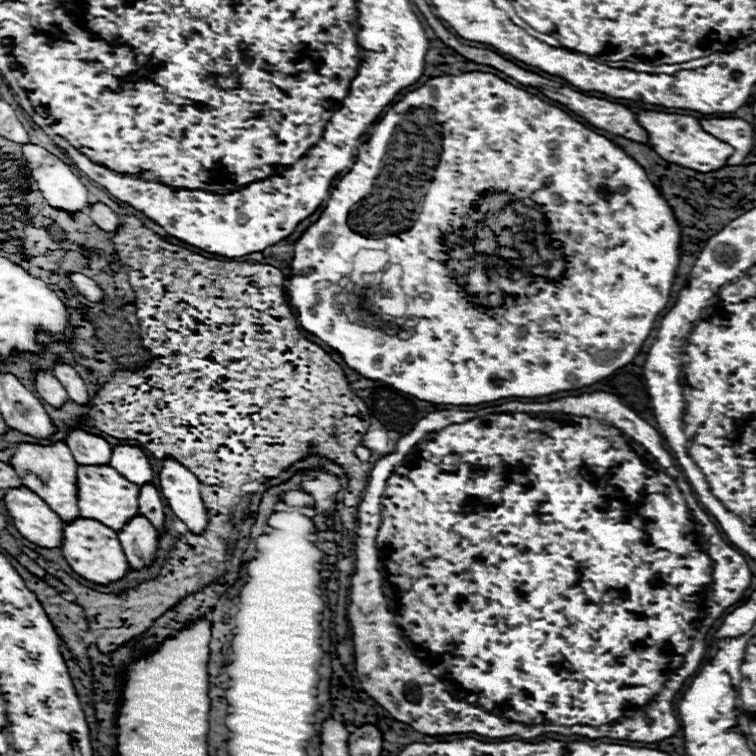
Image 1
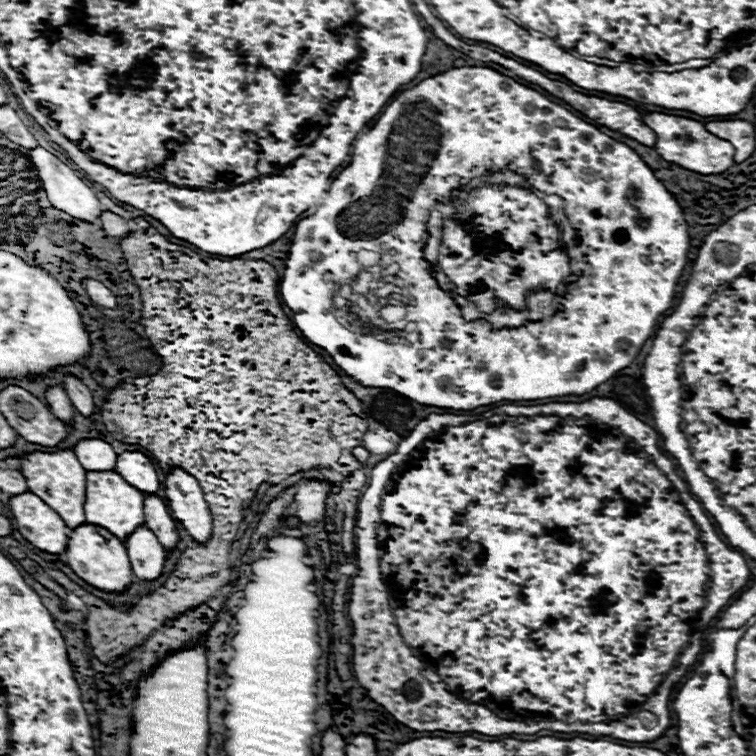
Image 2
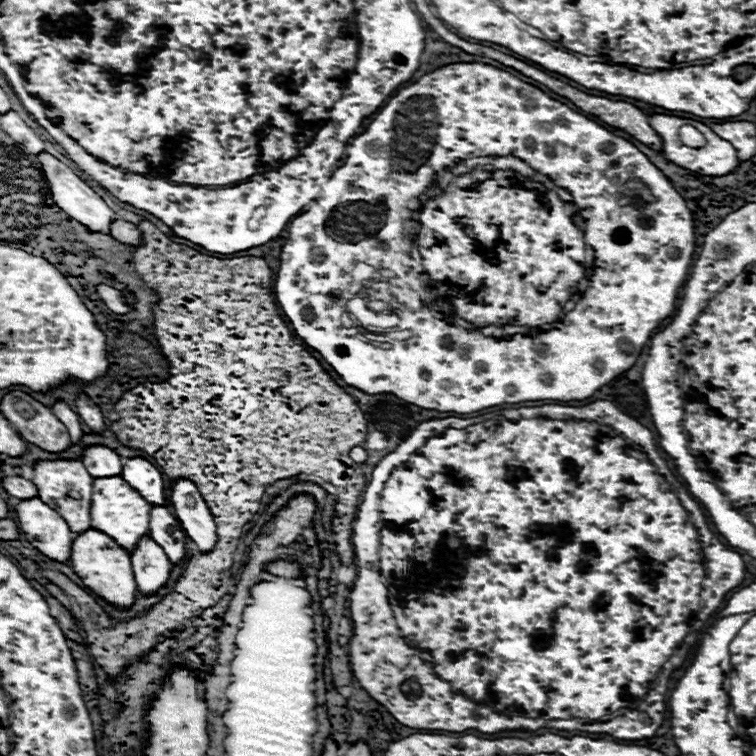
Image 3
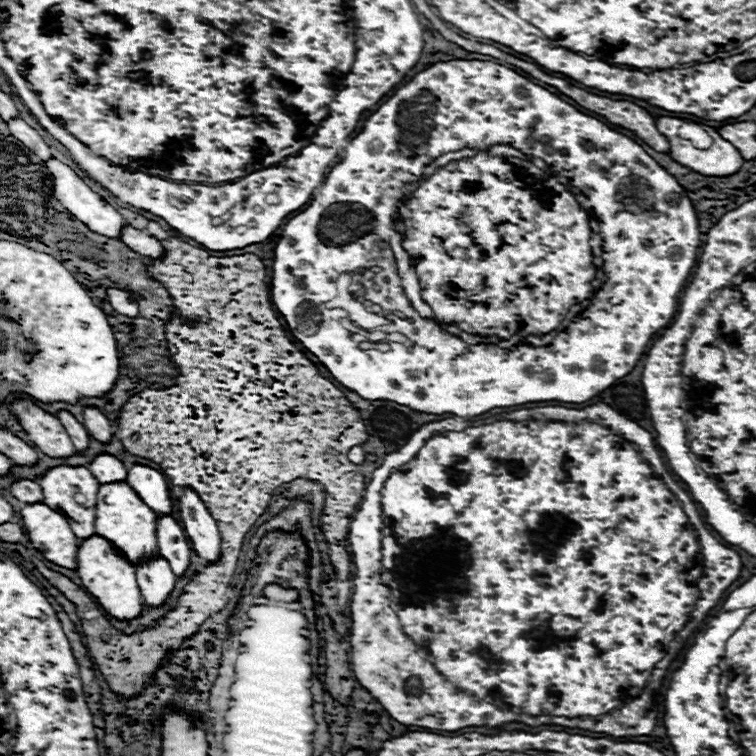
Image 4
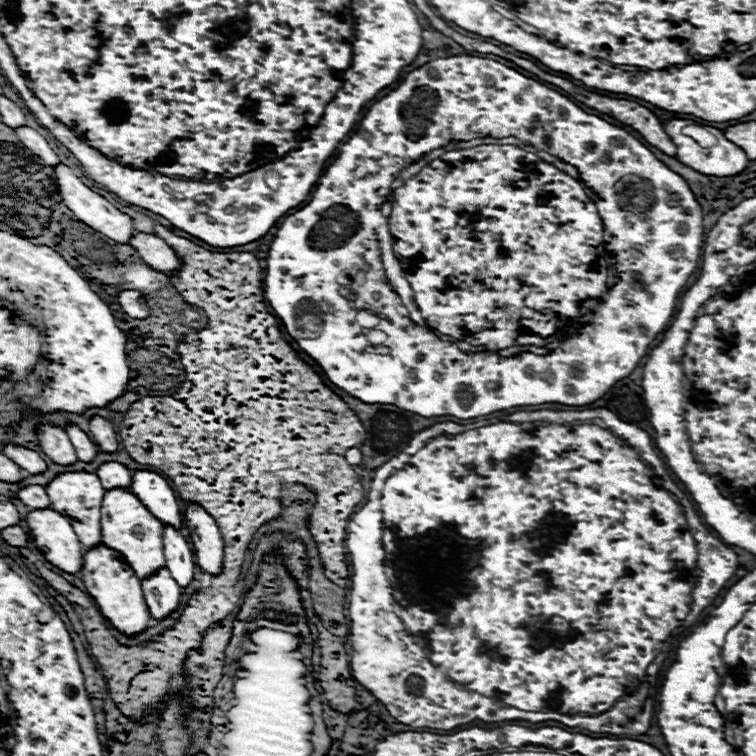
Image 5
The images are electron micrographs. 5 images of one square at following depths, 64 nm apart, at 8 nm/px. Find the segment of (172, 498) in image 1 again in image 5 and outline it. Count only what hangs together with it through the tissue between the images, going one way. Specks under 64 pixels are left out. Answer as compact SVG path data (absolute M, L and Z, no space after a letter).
M194 502L186 504L184 526L190 532L196 562L208 574L220 574L224 560L224 540L214 518Z

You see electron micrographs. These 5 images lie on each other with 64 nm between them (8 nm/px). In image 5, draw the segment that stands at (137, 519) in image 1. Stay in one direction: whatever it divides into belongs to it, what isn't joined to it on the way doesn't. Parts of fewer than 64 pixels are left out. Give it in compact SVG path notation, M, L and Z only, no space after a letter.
M160 568L156 574L152 574L150 578L140 580L142 586L142 594L146 598L148 610L156 620L166 618L170 612L174 612L180 604L180 586L178 582L174 582L172 574L168 572L168 568Z

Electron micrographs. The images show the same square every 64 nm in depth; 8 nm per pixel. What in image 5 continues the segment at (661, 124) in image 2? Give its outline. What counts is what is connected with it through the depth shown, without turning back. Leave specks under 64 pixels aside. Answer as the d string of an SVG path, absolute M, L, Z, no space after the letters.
M672 118L672 120L666 120L662 126L664 126L664 132L670 136L670 140L678 146L678 152L676 152L676 158L690 166L692 170L698 170L700 174L706 174L706 176L734 176L734 174L740 174L748 160L746 160L746 154L744 150L740 150L738 146L734 146L730 140L724 138L724 134L716 128L712 128L714 136L718 138L718 144L712 146L712 148L700 148L692 138L684 136L682 134L682 128L692 124L690 120L678 120L678 118Z

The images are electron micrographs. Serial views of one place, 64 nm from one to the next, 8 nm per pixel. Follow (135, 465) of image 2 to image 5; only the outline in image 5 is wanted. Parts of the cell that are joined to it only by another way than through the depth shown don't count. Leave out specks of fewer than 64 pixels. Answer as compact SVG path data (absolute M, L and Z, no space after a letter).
M134 470L130 488L134 490L134 494L138 494L138 498L142 498L142 504L158 520L162 520L162 524L170 522L174 524L174 528L182 528L182 516L174 490L160 474L150 470Z

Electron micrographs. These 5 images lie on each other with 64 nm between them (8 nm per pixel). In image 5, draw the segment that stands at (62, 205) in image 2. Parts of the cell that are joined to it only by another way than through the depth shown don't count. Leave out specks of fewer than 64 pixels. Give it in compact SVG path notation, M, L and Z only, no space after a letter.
M58 164L58 166L54 166L54 172L56 172L56 184L58 184L58 192L60 192L60 196L62 196L62 202L74 212L74 216L76 216L80 222L88 224L88 226L90 226L92 230L96 230L96 232L102 232L104 236L112 238L114 242L128 244L130 234L136 232L136 230L132 228L132 218L130 218L130 216L122 214L122 212L120 212L118 208L114 208L106 198L102 198L100 194L92 192L92 190L72 172L72 168L68 168L68 166L64 166L64 164Z

